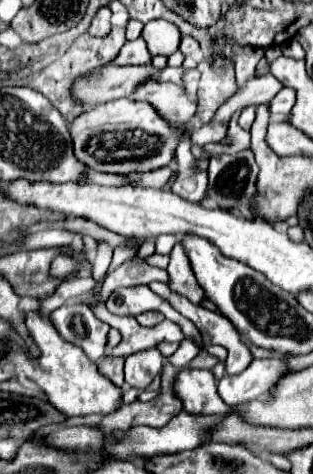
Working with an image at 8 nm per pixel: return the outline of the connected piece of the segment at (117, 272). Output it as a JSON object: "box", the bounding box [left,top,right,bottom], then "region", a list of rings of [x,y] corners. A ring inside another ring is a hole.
{"box":[101,258,169,300],"region":[[[131,258],[127,262],[123,262],[119,268],[115,268],[113,272],[107,274],[107,280],[103,282],[103,288],[101,288],[101,298],[107,300],[107,294],[111,294],[115,288],[121,288],[121,286],[137,286],[137,284],[149,284],[153,280],[159,280],[159,282],[169,282],[167,278],[167,272],[165,270],[159,270],[159,268],[153,268],[149,266],[145,260],[141,258]]]}

